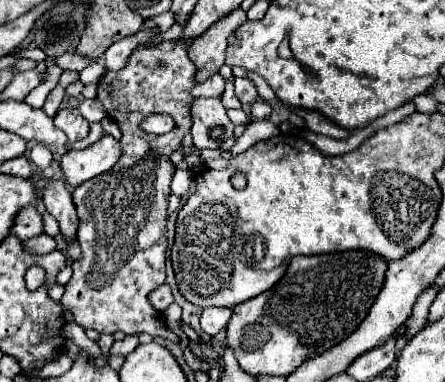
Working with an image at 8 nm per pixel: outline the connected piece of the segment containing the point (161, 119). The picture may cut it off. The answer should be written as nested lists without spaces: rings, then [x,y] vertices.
[[[156,113],[156,115],[152,115],[152,117],[148,115],[148,117],[142,121],[140,129],[142,129],[142,131],[146,129],[146,133],[161,135],[171,131],[173,126],[174,120],[170,115]]]

